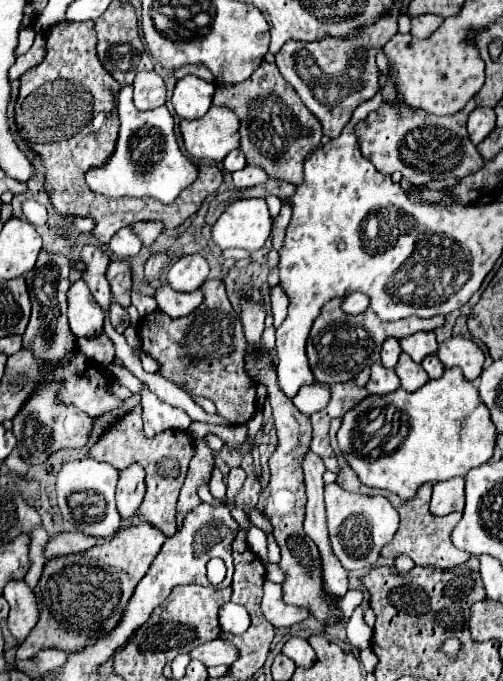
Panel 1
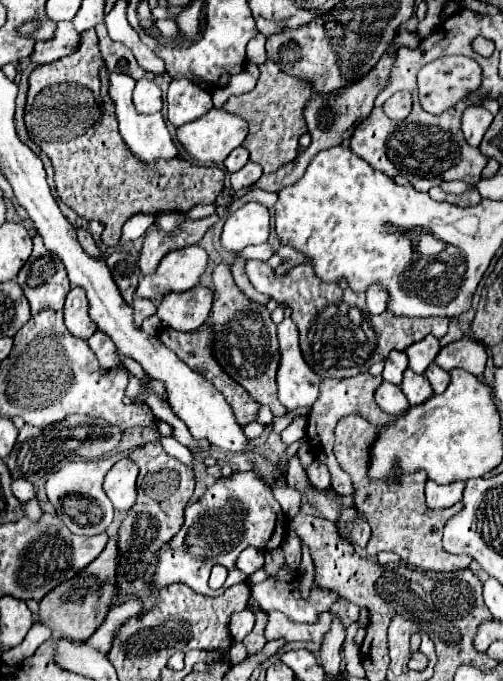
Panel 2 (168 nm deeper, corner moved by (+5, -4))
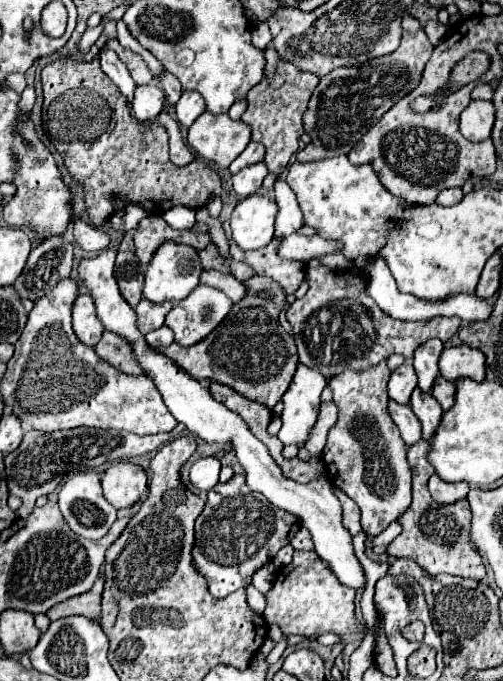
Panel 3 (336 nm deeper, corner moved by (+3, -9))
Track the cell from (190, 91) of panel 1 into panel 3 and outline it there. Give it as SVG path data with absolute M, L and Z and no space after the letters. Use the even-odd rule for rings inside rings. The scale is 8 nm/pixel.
M184 91L178 105L176 105L176 117L184 127L190 127L202 113L206 111L202 95L194 91Z

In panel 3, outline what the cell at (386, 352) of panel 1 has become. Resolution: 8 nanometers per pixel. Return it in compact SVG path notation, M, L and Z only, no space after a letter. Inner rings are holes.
M404 363L392 371L392 377L388 383L388 395L392 401L400 405L408 405L410 393L414 391L414 387L416 387L416 373L412 363Z

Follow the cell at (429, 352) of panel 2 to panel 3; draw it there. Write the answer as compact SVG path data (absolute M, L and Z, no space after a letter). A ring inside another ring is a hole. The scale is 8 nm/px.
M430 339L422 343L414 353L414 367L418 375L418 387L422 391L430 391L434 385L434 379L438 377L438 359L444 345L438 339Z

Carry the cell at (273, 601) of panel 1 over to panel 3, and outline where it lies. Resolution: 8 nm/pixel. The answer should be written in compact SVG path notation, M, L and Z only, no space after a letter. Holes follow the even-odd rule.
M296 551L288 567L280 569L274 581L274 587L266 595L266 611L264 619L266 623L280 625L282 633L290 635L304 635L304 637L320 637L324 633L356 633L366 629L354 619L354 591L346 589L344 585L338 585L334 581L334 575L326 565L322 565L320 557L314 551Z

